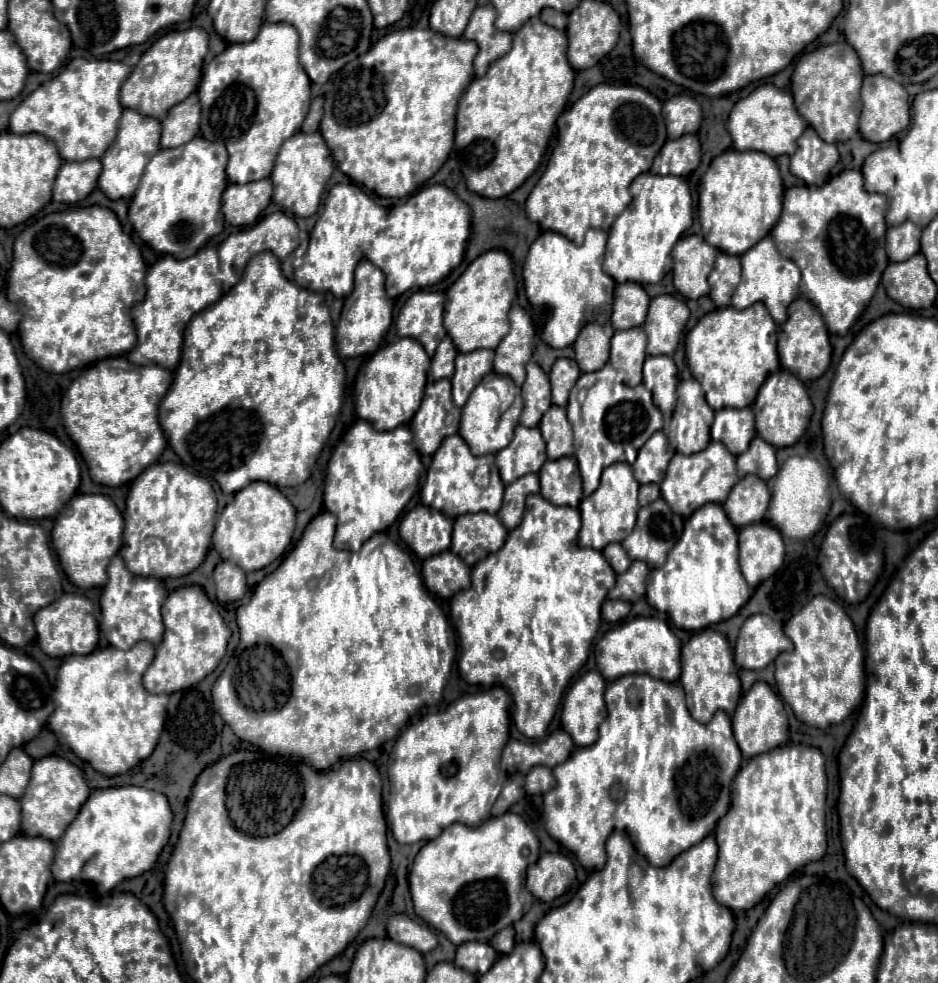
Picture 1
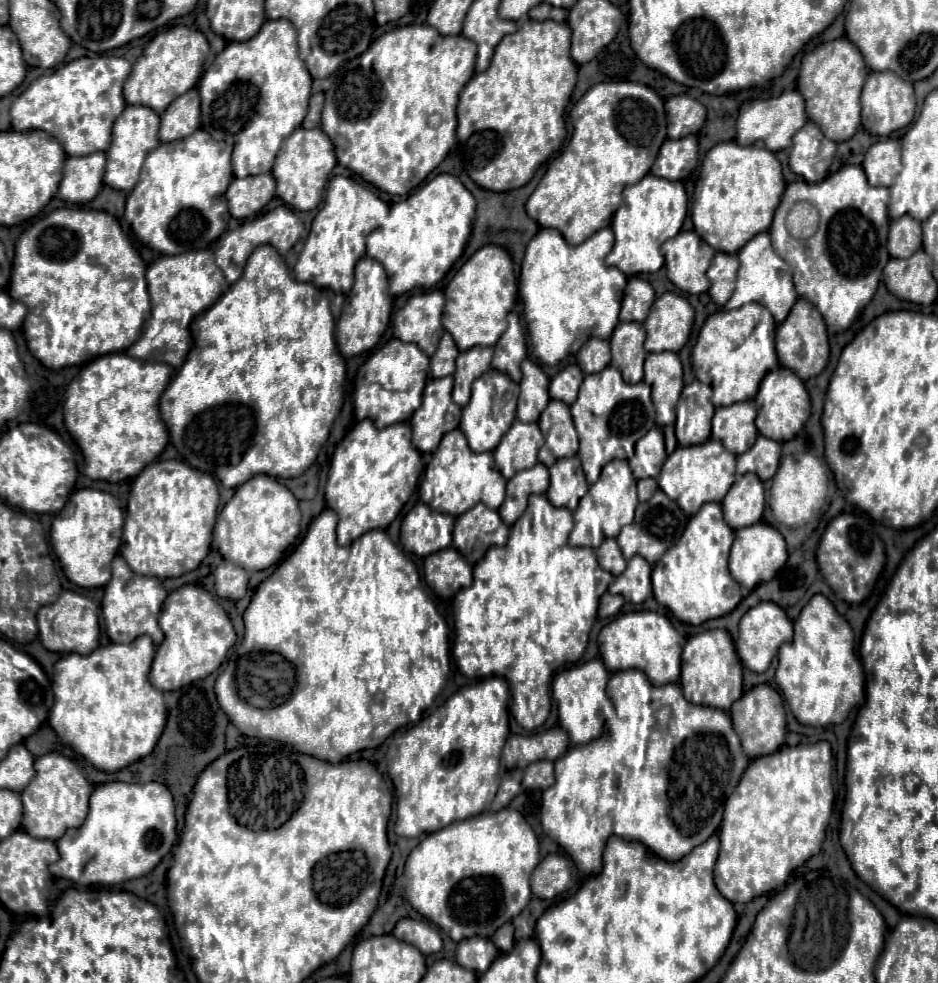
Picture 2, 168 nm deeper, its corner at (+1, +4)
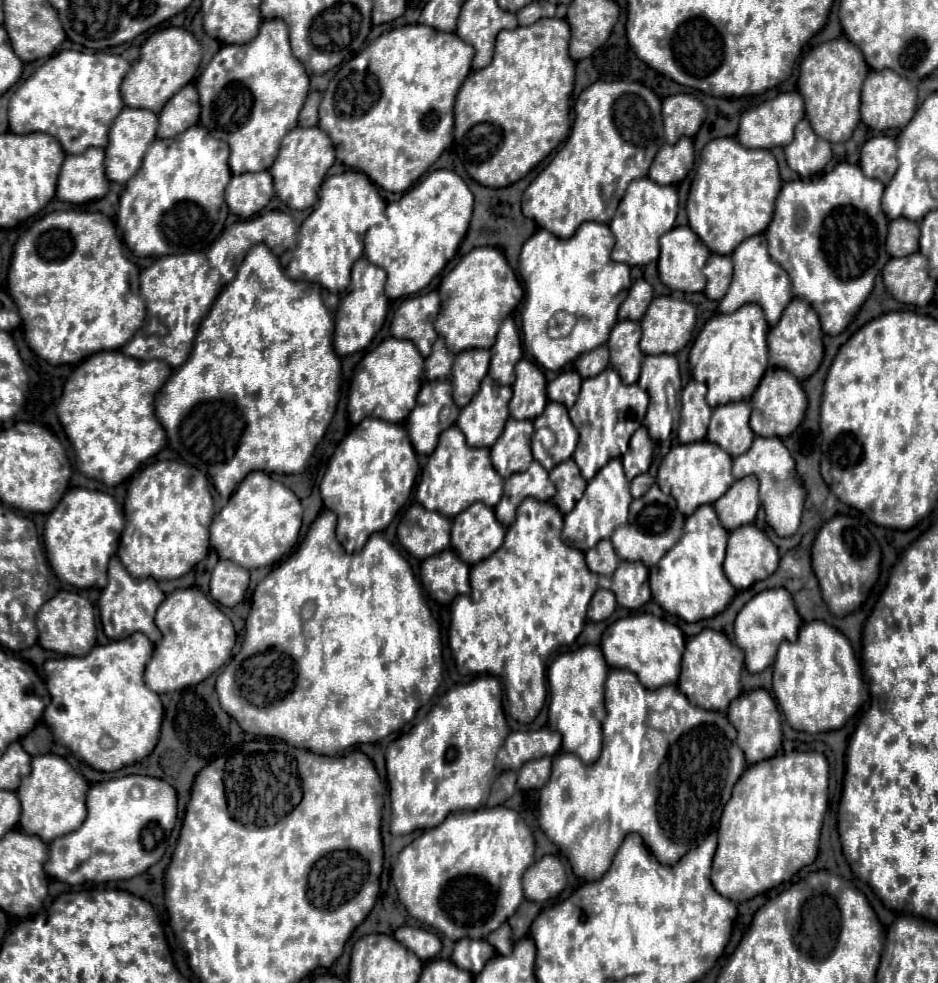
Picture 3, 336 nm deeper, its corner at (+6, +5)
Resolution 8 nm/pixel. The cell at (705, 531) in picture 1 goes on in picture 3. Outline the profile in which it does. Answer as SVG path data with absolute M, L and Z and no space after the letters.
M699 506L699 510L695 510L695 514L691 514L685 520L685 528L683 528L683 536L681 540L659 560L657 566L649 568L649 586L651 586L651 594L653 600L669 614L683 618L685 622L699 622L705 618L713 618L719 612L723 612L729 602L735 596L735 588L731 586L731 582L727 580L725 572L723 572L723 560L725 560L725 546L727 546L727 530L721 526L713 506Z

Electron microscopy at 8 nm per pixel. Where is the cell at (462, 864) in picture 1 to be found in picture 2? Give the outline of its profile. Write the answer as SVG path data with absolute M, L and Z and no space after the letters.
M506 807L498 813L480 813L466 821L450 823L448 827L426 835L408 855L404 867L406 897L410 905L434 925L444 929L454 941L464 937L492 937L494 931L516 917L532 898L530 876L540 863L538 837L526 823L522 813Z

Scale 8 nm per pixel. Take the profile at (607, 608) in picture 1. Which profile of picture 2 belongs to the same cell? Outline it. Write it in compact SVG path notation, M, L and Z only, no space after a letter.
M604 593L600 597L600 607L598 607L598 617L606 619L612 617L620 611L620 607L624 605L624 599L620 599L620 595L612 595L612 593Z

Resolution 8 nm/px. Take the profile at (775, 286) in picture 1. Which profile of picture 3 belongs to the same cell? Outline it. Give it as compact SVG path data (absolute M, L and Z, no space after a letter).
M763 234L751 236L747 240L743 240L735 252L731 254L733 260L733 282L725 294L725 298L719 302L719 312L735 312L739 306L747 304L747 302L755 302L763 308L765 318L771 326L775 326L775 322L779 322L785 306L791 302L793 292L791 292L791 280L787 276L787 272L771 260L769 252L767 252L767 240Z

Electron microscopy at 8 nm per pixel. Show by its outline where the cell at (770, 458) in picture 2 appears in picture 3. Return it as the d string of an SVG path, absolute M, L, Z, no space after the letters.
M757 436L753 440L751 448L733 460L733 474L735 474L735 478L755 474L759 478L759 496L761 496L763 508L767 512L767 522L773 526L773 530L779 536L795 534L799 520L801 520L805 490L801 488L801 484L795 476L795 462L779 438Z

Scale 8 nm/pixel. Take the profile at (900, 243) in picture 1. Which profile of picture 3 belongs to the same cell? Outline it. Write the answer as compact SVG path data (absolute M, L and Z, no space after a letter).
M897 218L889 222L887 252L893 258L901 258L919 250L919 224L907 218Z

